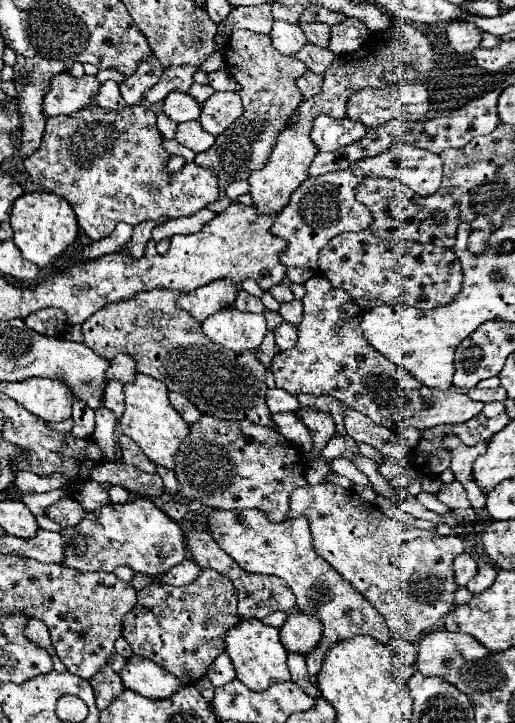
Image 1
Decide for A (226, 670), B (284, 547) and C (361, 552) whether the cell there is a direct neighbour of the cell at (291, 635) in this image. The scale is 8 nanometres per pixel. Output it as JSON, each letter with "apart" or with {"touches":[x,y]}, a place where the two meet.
{"A":"apart","B":{"touches":[319,620]},"C":"apart"}

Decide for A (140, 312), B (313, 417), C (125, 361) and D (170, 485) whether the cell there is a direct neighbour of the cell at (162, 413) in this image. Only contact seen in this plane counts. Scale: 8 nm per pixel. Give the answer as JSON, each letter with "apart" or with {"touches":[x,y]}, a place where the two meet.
{"A":{"touches":[156,379]},"B":"apart","C":{"touches":[133,379]},"D":{"touches":[165,467]}}

